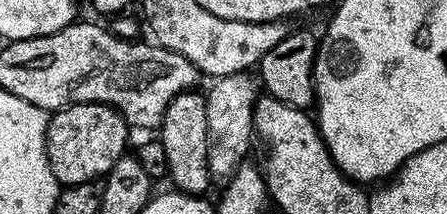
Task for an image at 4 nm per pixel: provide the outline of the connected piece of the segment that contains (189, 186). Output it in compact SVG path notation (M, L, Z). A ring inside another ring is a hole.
M189 90L178 94L166 106L164 117L158 129L158 143L166 150L167 179L172 180L171 187L177 192L187 192L189 196L200 196L213 183L208 169L208 147L206 146L206 102L205 93L200 90Z

